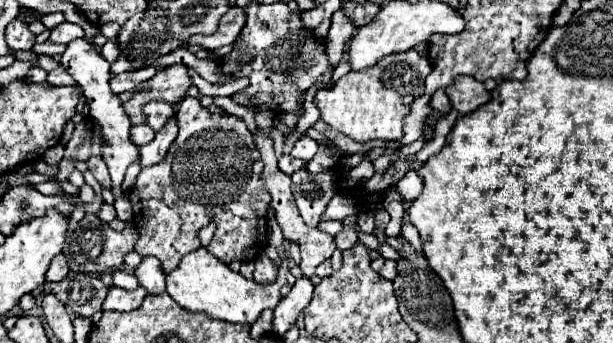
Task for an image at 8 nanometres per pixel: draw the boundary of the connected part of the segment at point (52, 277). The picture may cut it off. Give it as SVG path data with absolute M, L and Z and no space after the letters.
M58 254L58 256L52 258L52 262L50 262L46 280L48 280L48 282L58 282L58 280L62 280L68 272L70 272L70 268L68 268L68 262L66 262L64 254Z

